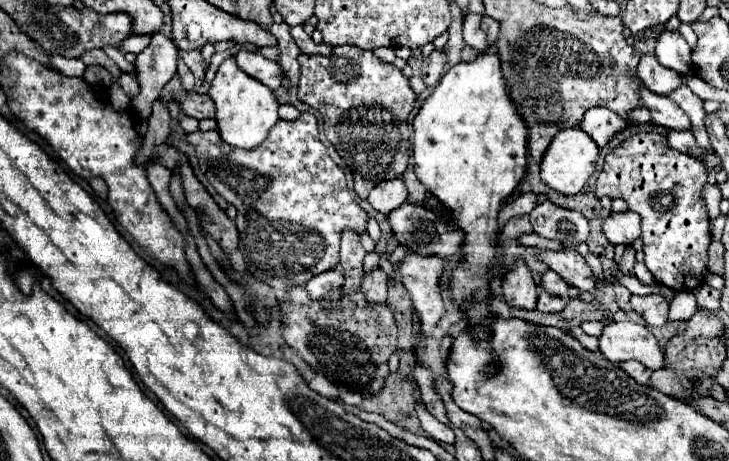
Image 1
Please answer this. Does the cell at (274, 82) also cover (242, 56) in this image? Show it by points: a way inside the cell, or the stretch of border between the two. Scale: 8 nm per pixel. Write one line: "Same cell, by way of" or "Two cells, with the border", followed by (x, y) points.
Same cell, by way of (265, 79), (263, 65)

